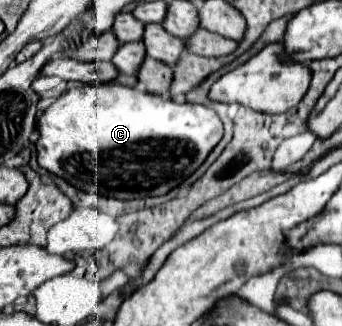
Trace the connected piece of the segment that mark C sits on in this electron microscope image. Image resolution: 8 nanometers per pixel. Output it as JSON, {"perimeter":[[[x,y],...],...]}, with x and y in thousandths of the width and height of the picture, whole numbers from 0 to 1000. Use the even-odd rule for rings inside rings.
{"perimeter":[[[327,255],[193,273],[175,304],[111,359],[105,396],[117,408],[105,433],[117,512],[181,543],[222,580],[339,610],[404,610],[491,592],[556,543],[649,426],[649,377],[620,334],[573,316],[515,316],[468,291]]]}

